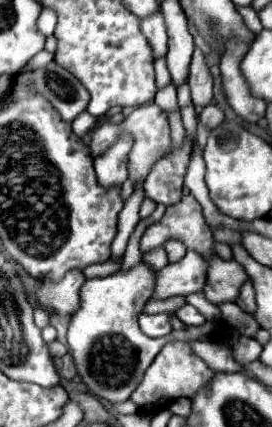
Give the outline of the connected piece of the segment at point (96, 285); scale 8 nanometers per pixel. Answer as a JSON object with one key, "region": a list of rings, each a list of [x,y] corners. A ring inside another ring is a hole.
{"region":[[[140,263],[130,271],[116,271],[102,279],[90,279],[82,285],[80,307],[70,317],[66,337],[76,373],[94,395],[112,403],[128,401],[146,369],[164,347],[160,339],[150,339],[138,327],[138,317],[152,291],[154,269],[146,263]]]}

